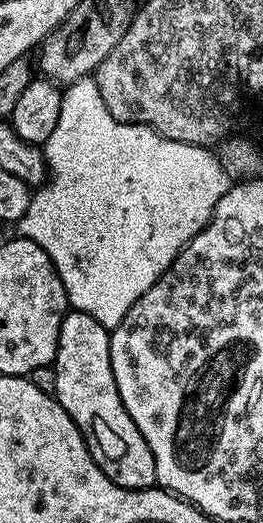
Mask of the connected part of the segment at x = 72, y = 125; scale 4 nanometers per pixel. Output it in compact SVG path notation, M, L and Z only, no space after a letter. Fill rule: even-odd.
M94 77L72 82L63 90L61 116L57 116L57 128L53 128L53 136L49 143L49 177L55 181L55 226L17 226L17 230L22 237L33 240L33 244L41 244L41 248L49 252L61 276L61 284L65 284L67 304L71 310L85 312L85 316L93 316L93 320L97 320L97 324L101 324L108 332L119 327L121 320L125 320L129 308L133 308L133 304L137 304L137 300L145 296L145 292L149 292L153 284L157 284L159 277L186 248L189 240L193 240L197 232L201 232L209 225L221 196L225 196L225 192L233 185L233 178L227 167L216 155L214 158L211 152L205 146L194 146L188 142L162 138L152 126L142 126L139 122L118 122L109 112L109 108L105 108L105 100L101 100L101 92L97 92Z

